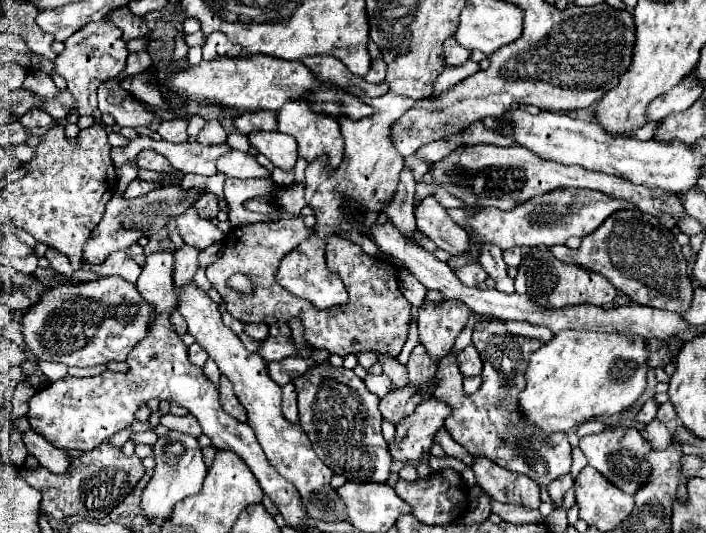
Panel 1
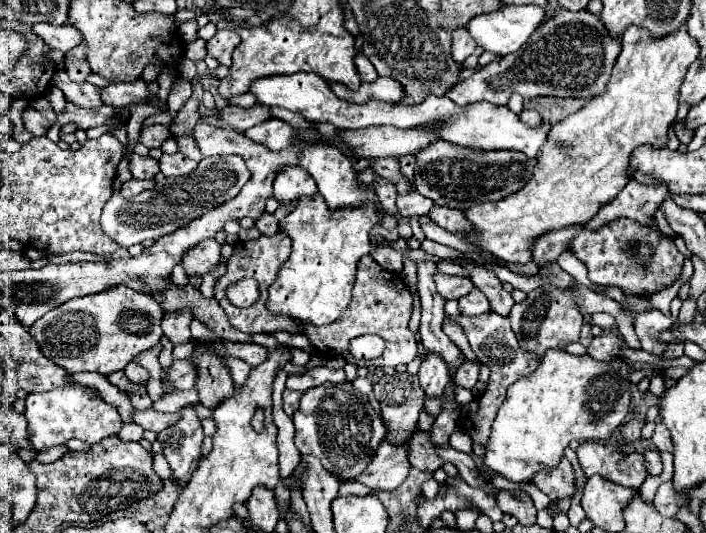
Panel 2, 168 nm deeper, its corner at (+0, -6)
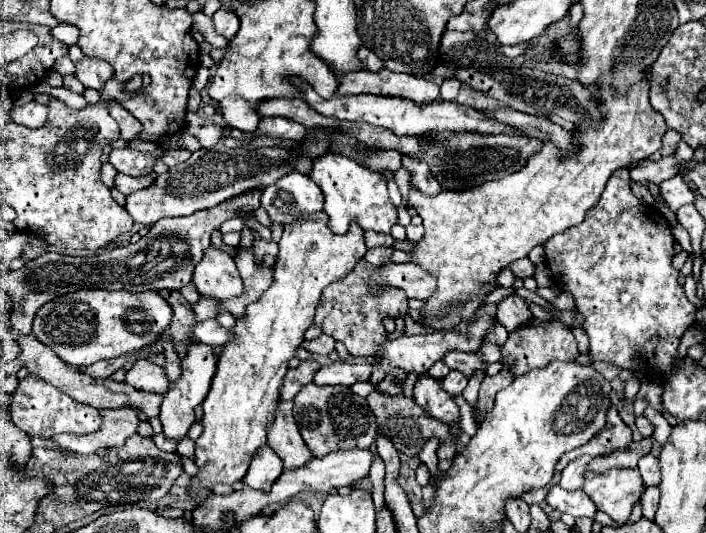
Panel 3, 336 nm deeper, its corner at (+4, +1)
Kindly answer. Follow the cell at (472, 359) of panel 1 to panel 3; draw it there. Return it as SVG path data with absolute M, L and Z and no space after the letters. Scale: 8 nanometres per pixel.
M451 370L445 376L445 382L441 382L441 388L445 388L445 392L449 392L451 396L461 394L465 386L467 386L467 376L463 376L463 372L457 372L457 370Z

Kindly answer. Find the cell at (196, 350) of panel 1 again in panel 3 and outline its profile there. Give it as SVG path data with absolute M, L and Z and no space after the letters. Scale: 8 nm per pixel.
M137 360L133 368L127 372L125 382L137 390L165 394L169 390L169 378L165 370L151 360Z

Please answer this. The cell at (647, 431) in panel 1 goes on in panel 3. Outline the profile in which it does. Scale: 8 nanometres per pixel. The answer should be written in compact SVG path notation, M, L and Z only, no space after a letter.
M651 454L643 456L639 460L639 472L643 476L643 482L649 486L649 484L659 484L661 482L661 468L659 468L659 460Z

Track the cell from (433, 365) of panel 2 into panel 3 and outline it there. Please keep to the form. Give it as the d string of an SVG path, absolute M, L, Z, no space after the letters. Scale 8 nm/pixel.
M429 374L419 376L419 380L413 388L413 394L415 394L415 402L425 412L429 412L433 418L437 418L445 424L451 424L451 422L459 420L459 406L441 388L441 384L435 378L431 378Z

